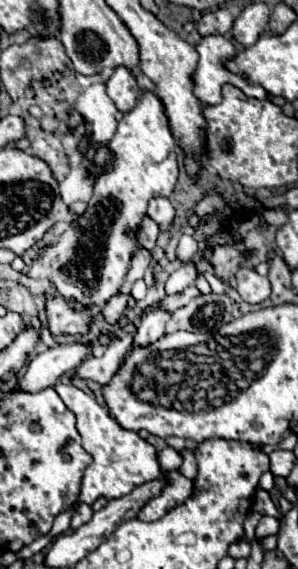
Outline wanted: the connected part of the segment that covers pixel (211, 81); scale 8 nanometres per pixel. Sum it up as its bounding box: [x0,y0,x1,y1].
[193,36,267,104]

